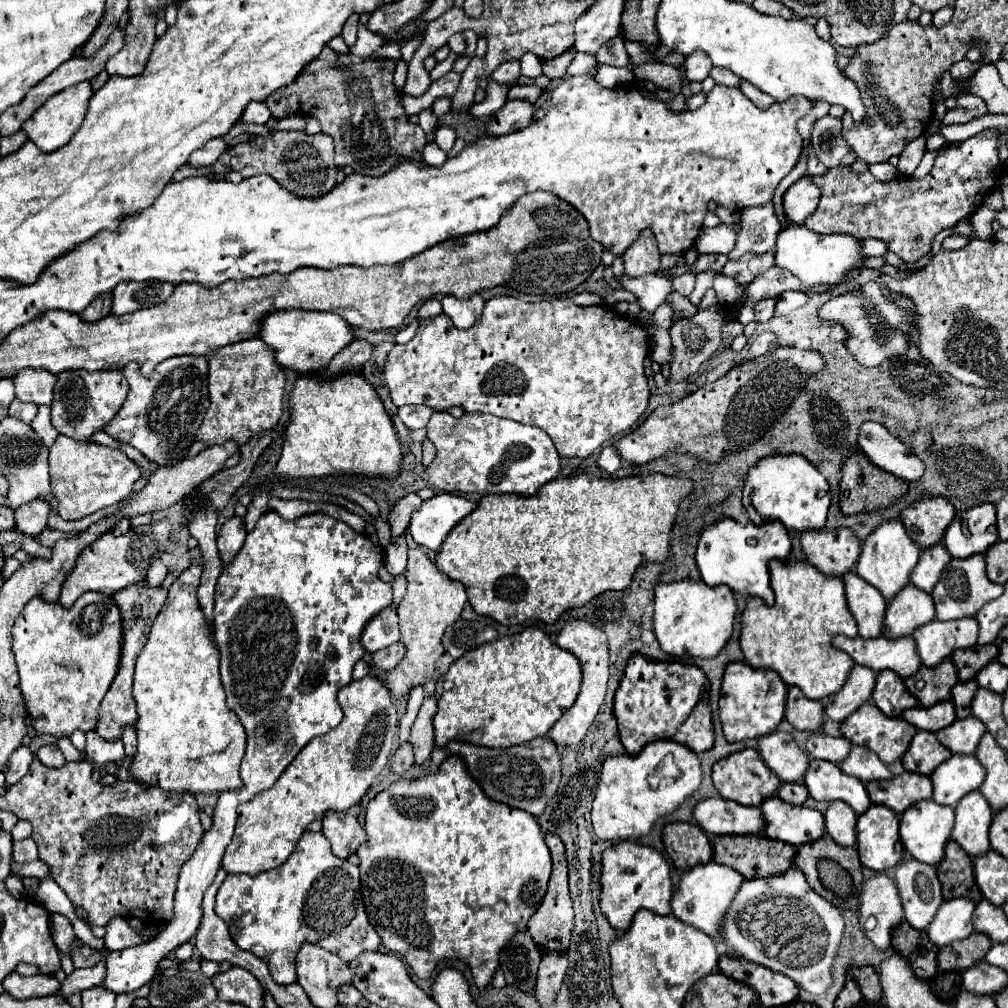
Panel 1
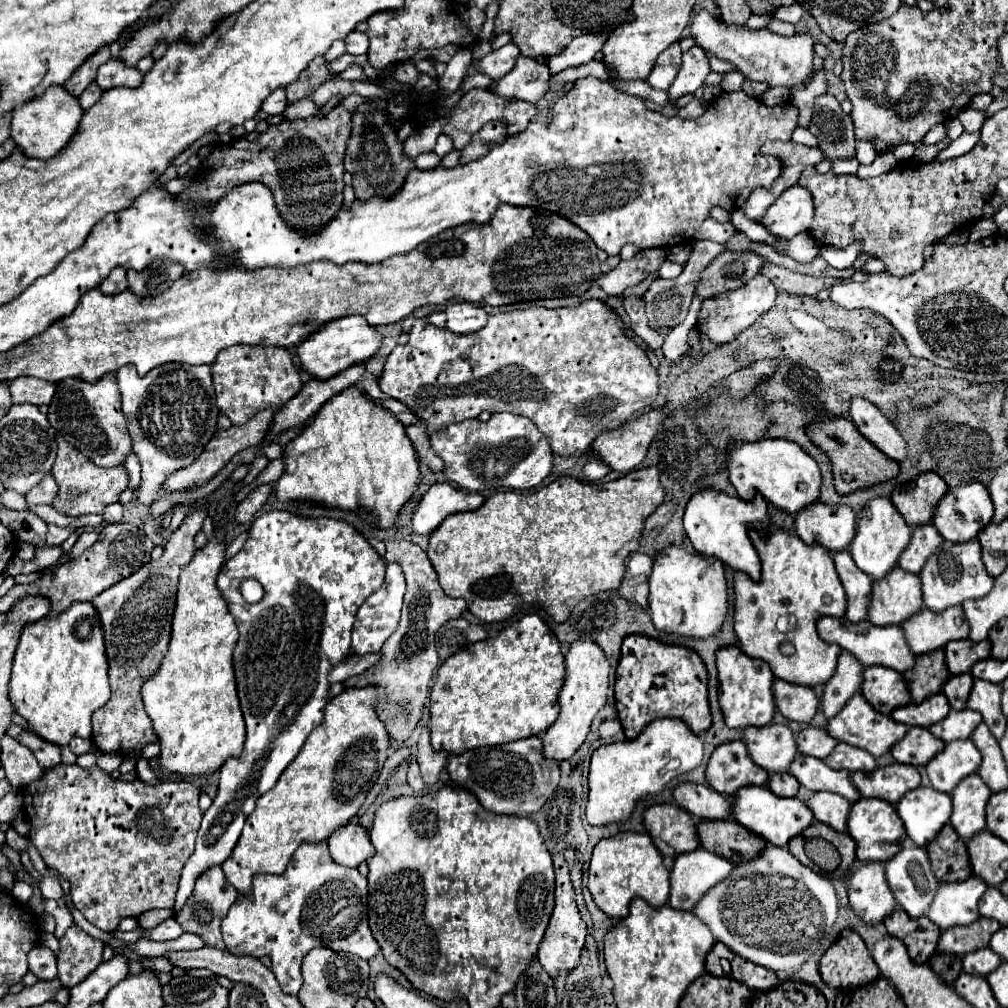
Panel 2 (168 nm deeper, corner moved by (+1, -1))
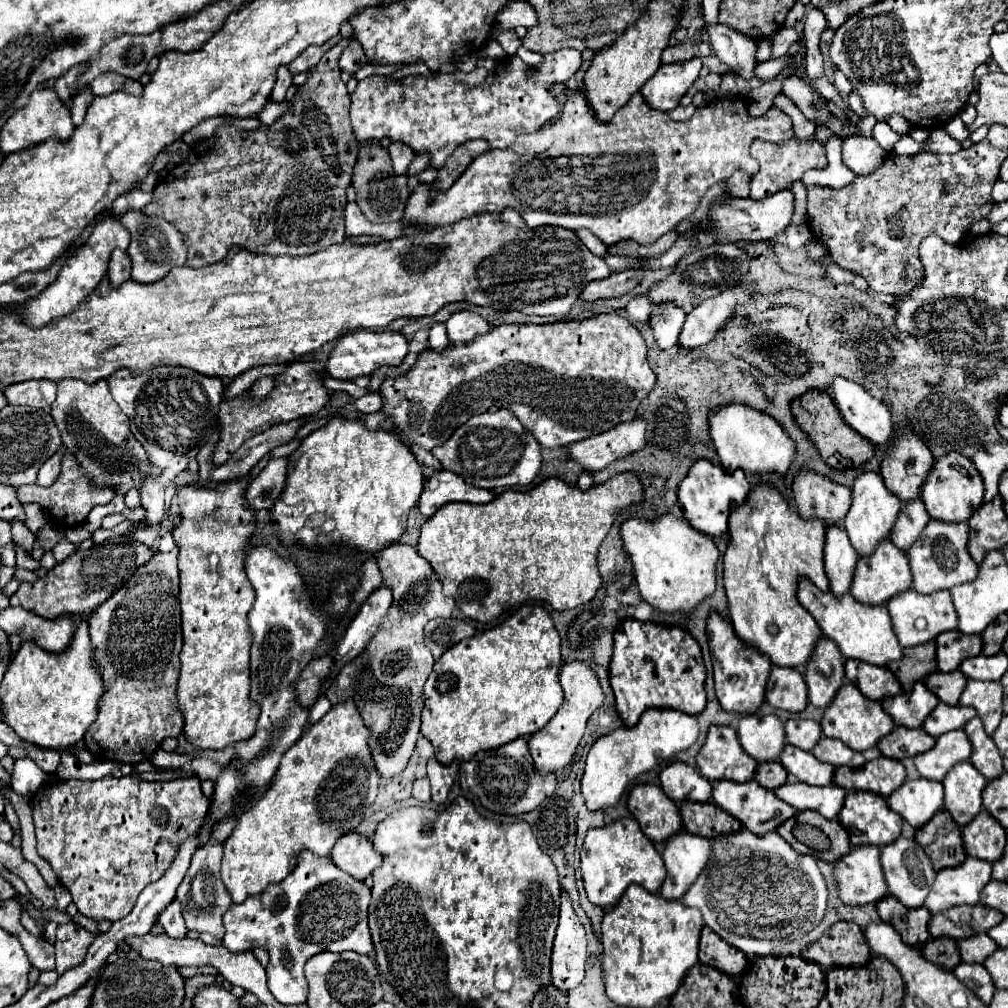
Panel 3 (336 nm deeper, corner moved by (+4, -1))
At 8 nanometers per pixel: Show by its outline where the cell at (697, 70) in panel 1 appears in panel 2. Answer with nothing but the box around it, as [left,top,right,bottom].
[667,47,709,103]

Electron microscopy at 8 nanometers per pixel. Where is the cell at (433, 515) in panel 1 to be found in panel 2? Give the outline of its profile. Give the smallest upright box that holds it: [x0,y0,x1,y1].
[413,483,485,535]

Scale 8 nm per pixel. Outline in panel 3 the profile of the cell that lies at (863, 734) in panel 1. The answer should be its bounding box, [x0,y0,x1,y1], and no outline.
[822,685,896,751]

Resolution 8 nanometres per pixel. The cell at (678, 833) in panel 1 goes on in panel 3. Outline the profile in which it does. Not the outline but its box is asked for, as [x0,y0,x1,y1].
[628,785,682,843]

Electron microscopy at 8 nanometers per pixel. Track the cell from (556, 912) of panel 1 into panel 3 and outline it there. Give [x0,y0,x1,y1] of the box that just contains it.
[550,891,588,991]

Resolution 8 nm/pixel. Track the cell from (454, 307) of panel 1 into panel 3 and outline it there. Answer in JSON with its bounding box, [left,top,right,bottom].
[446,309,490,343]

